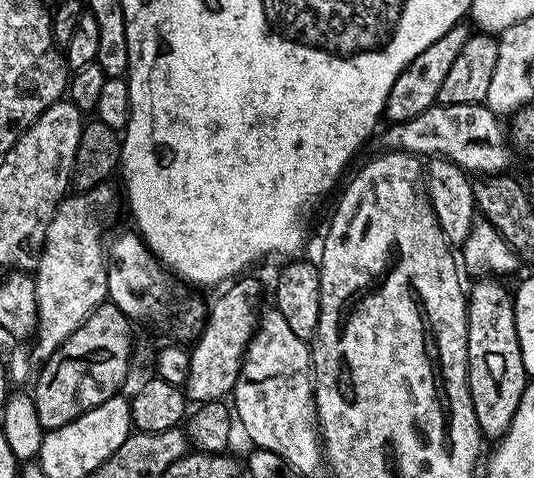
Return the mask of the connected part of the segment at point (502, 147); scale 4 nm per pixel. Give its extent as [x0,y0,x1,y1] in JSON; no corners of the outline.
[377,104,511,176]

